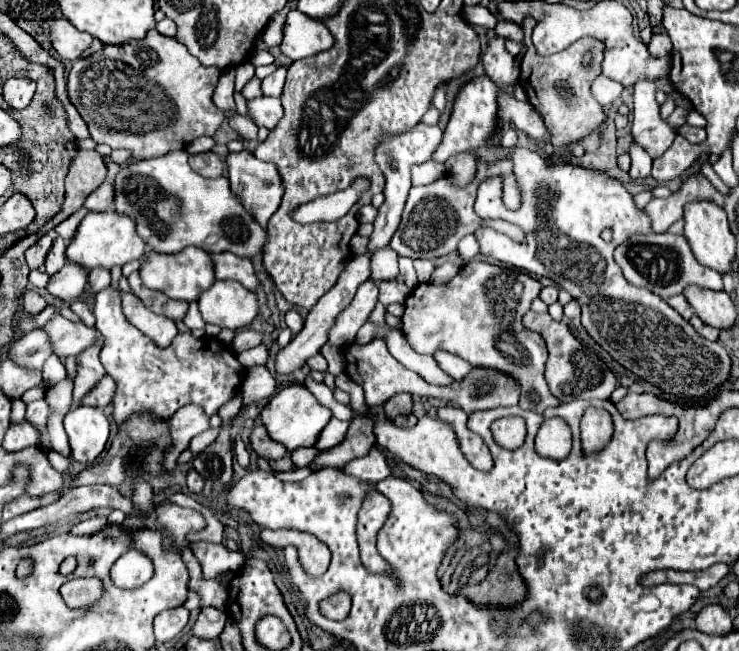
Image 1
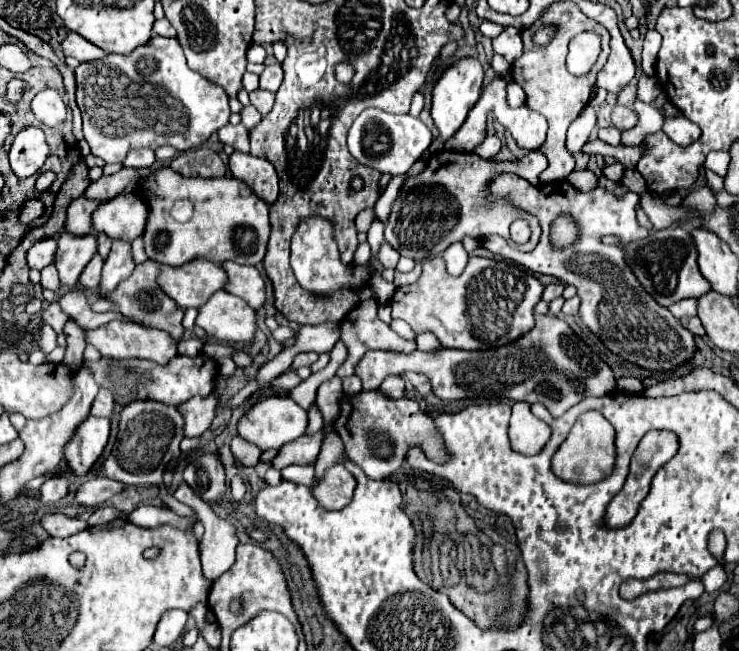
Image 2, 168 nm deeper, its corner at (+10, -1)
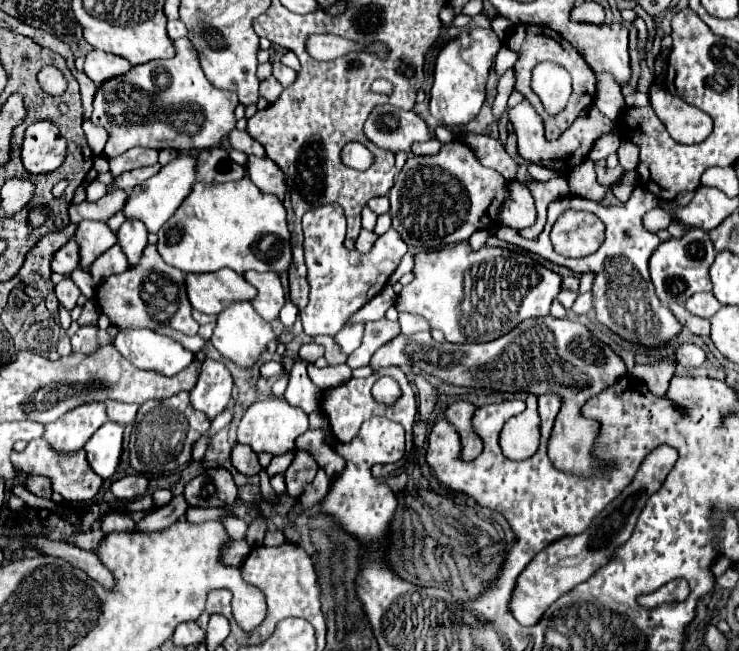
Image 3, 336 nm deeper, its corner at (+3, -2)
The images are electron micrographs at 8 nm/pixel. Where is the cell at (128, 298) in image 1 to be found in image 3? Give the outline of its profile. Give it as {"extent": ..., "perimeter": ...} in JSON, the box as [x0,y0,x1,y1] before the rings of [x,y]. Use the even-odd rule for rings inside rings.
{"extent":[115,328,193,376],"perimeter":[[[147,328],[119,330],[115,348],[137,368],[155,370],[163,376],[175,376],[193,360],[193,352],[167,336],[159,336]]]}

